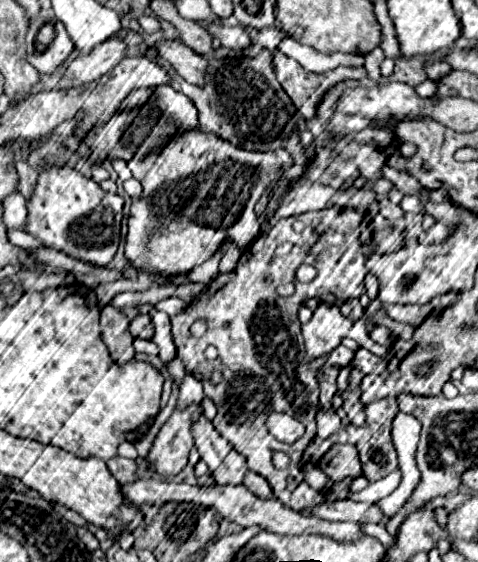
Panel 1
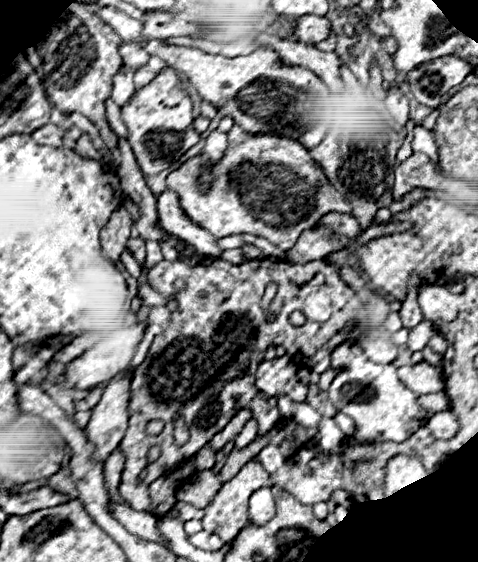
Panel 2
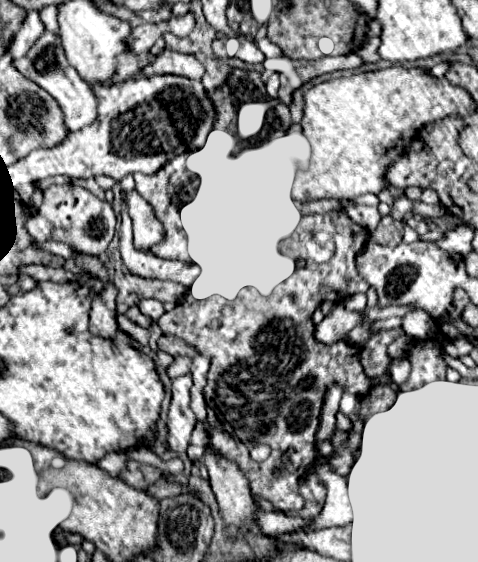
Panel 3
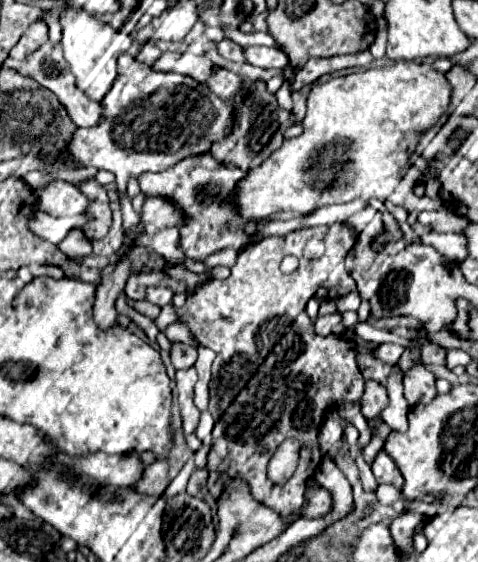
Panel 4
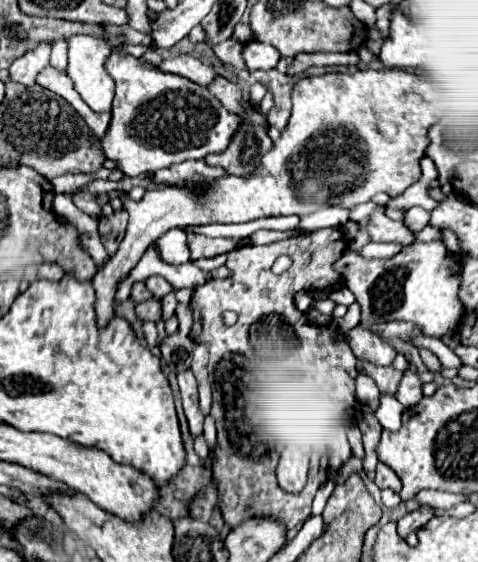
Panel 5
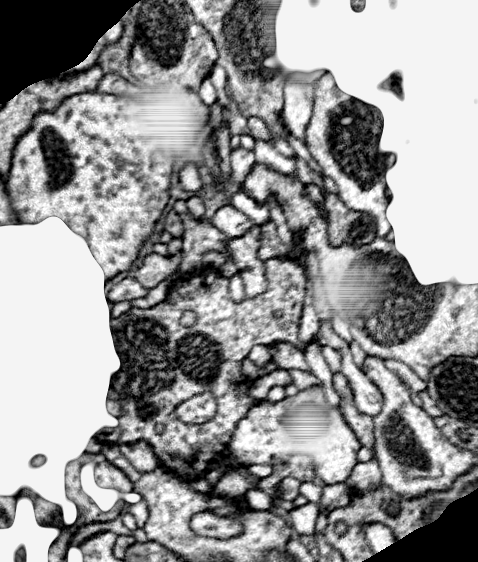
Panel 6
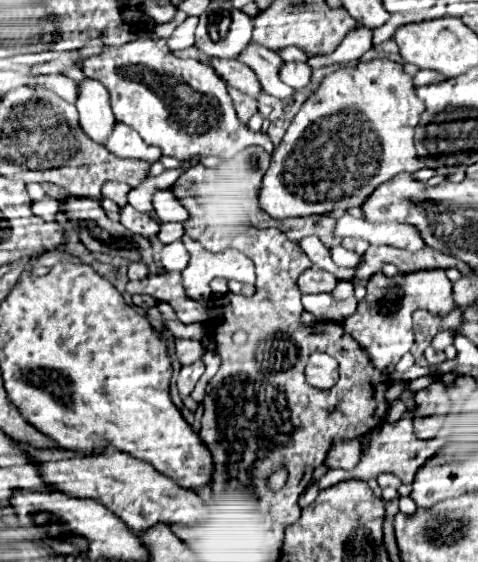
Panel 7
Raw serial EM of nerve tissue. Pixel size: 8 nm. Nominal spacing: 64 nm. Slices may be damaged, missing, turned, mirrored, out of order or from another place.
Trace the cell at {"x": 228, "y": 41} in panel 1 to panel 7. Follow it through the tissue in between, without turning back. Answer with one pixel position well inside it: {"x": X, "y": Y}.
{"x": 298, "y": 76}

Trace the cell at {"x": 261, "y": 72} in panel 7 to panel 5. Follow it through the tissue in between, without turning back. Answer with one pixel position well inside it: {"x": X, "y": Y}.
{"x": 230, "y": 52}

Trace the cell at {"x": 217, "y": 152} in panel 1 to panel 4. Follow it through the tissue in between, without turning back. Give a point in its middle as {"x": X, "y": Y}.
{"x": 204, "y": 188}

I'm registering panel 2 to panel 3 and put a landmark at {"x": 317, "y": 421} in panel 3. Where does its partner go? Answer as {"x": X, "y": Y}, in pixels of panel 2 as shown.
{"x": 212, "y": 437}

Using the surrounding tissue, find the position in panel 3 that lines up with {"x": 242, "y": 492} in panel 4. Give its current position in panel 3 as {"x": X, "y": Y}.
{"x": 238, "y": 492}

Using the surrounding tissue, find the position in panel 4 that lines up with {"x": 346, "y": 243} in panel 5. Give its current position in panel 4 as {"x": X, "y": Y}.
{"x": 347, "y": 243}

